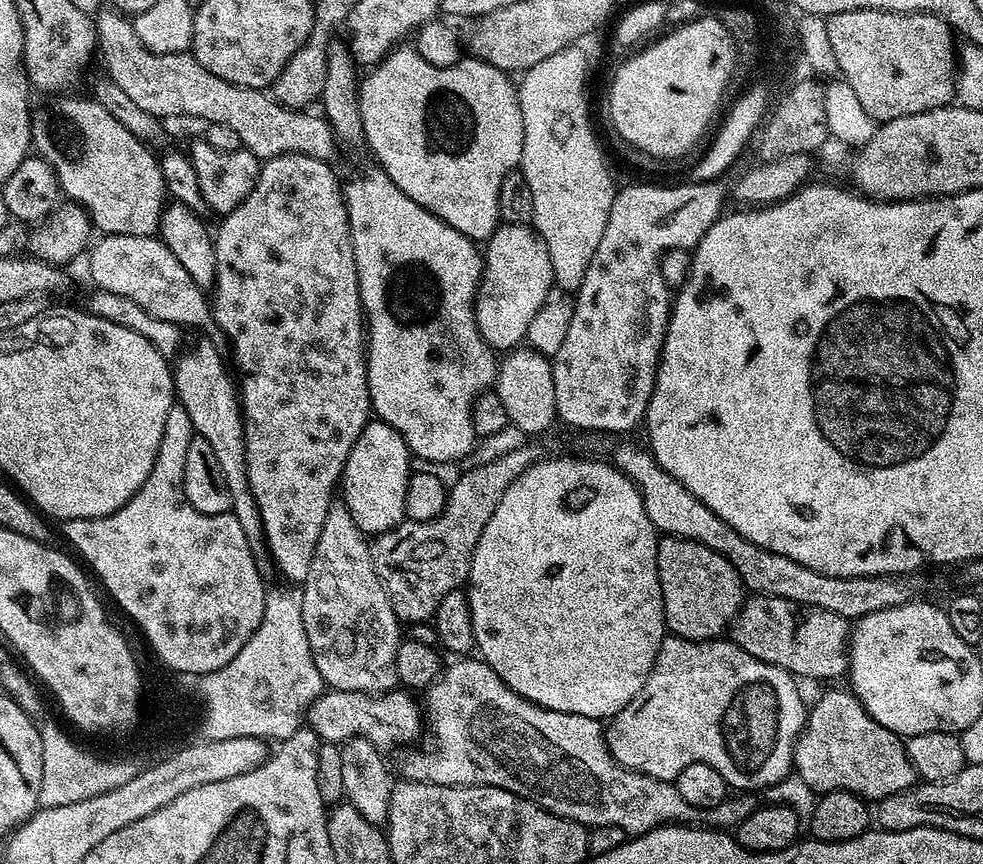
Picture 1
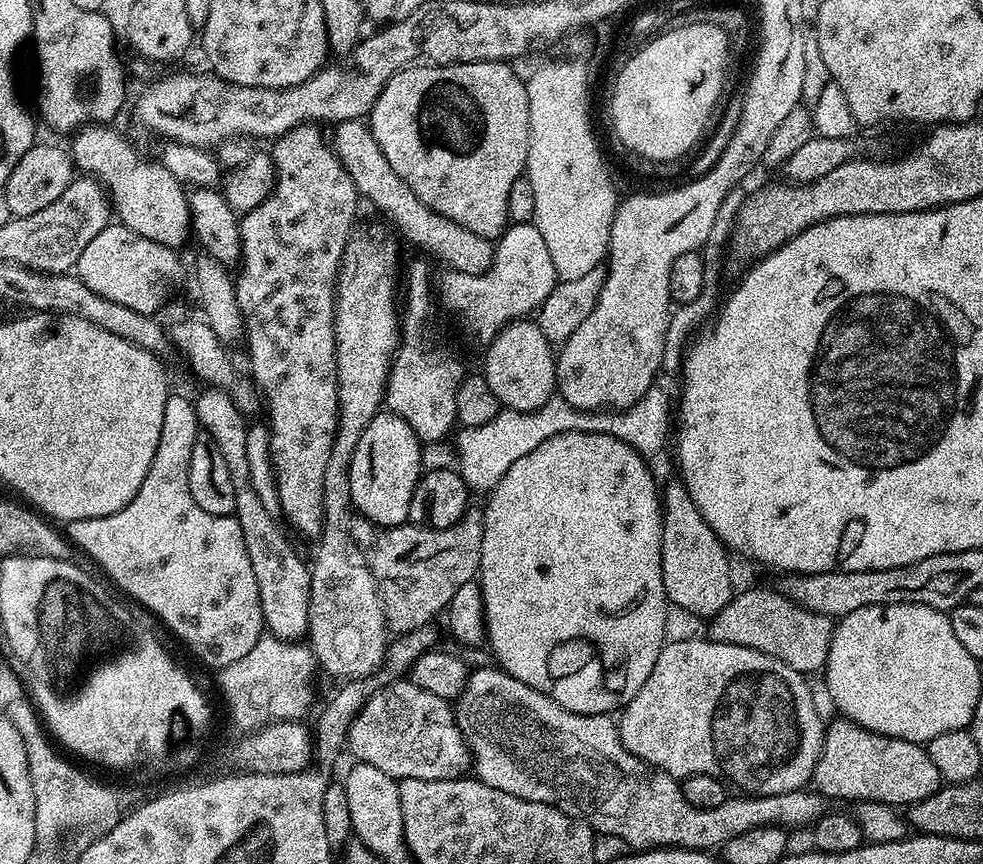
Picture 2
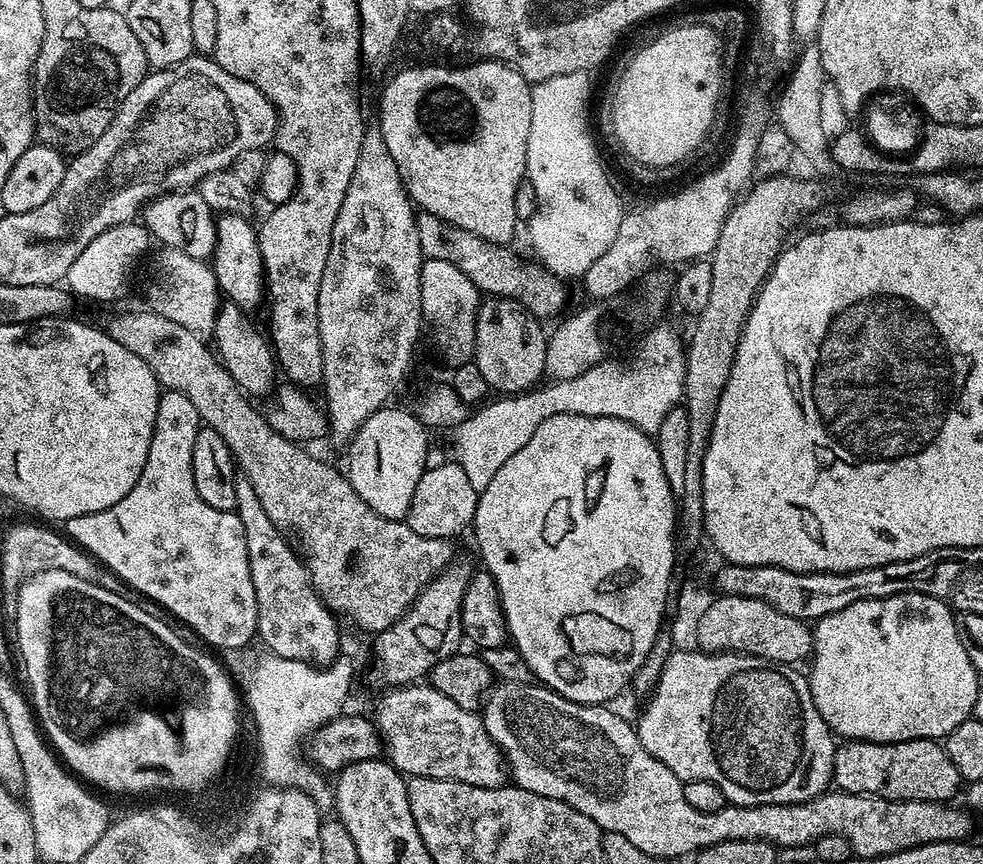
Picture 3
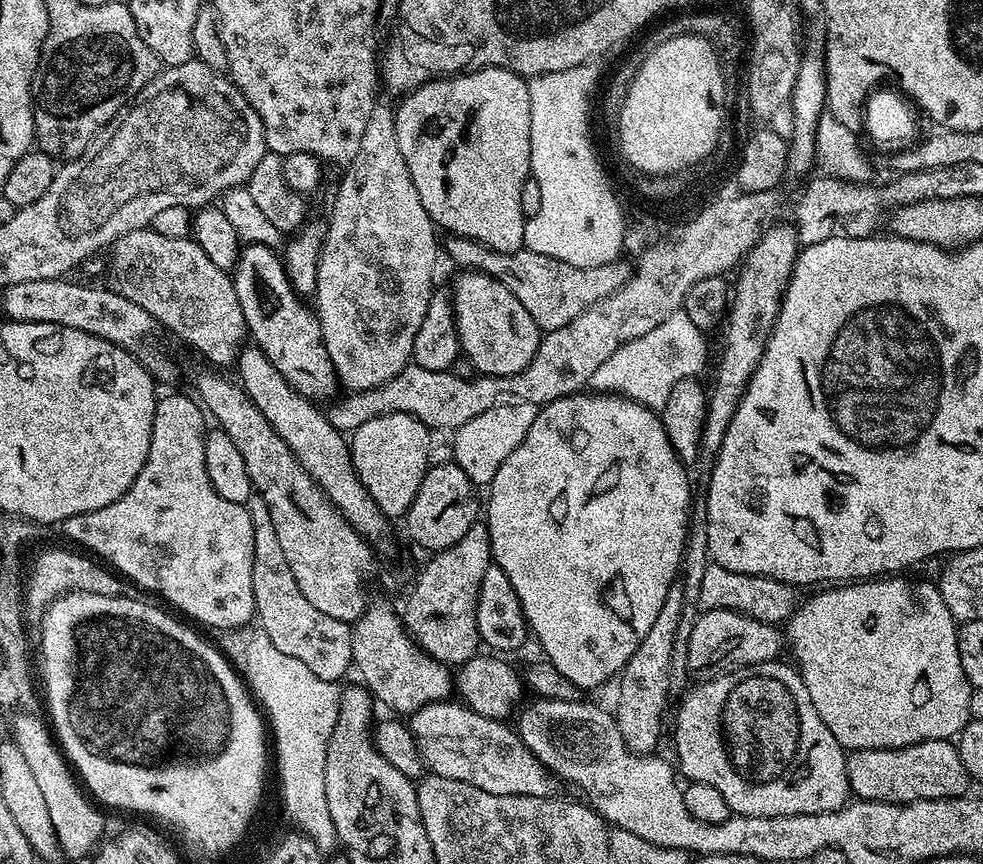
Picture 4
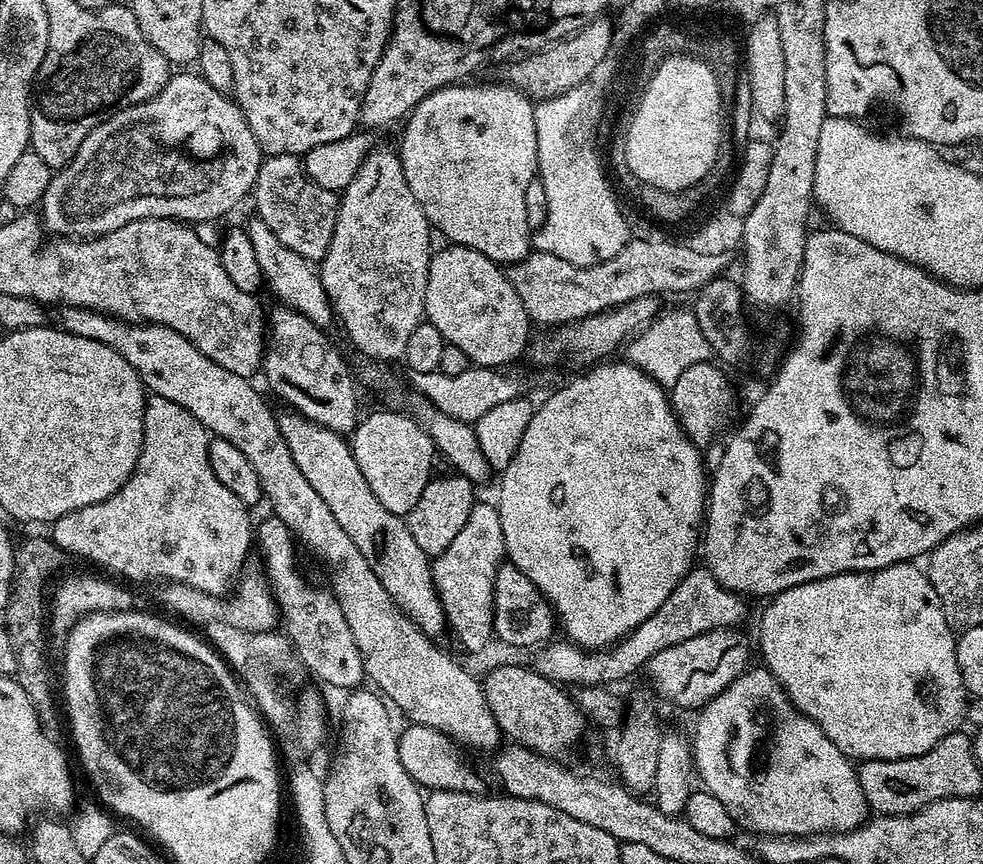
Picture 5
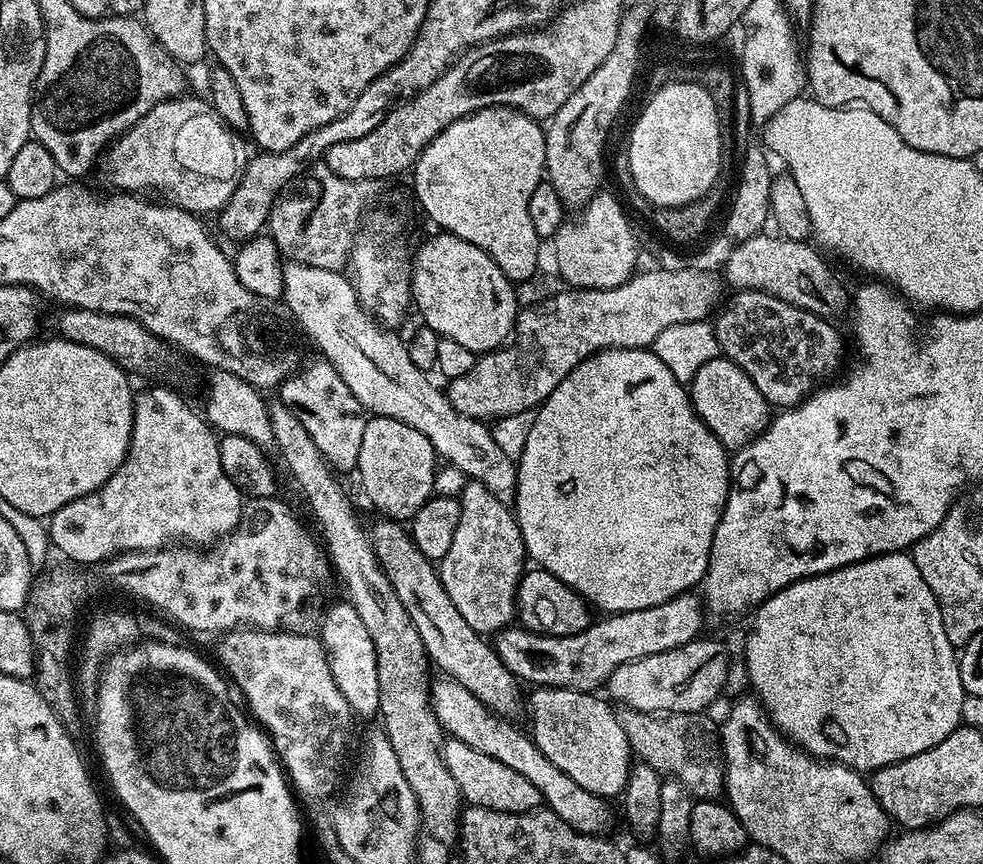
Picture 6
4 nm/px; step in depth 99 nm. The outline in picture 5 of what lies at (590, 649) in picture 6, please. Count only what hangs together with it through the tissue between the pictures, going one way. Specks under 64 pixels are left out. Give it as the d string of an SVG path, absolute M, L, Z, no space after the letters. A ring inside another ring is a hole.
M696 566L688 571L670 598L666 598L650 618L646 618L646 622L615 641L609 652L587 652L587 647L556 638L543 645L544 653L534 661L534 667L545 678L561 686L608 686L612 684L611 680L624 680L639 668L641 671L658 650L678 646L678 642L686 642L686 638L698 638L698 634L706 634L715 628L740 626L748 616L747 603L749 601L741 593L722 586L708 567Z

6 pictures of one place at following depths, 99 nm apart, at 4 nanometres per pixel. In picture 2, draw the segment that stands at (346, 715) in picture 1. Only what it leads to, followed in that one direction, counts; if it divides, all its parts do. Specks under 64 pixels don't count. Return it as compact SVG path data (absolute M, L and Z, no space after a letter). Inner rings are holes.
M408 678L393 680L392 683L383 685L366 702L366 706L362 706L362 710L348 728L346 748L349 753L352 751L356 755L355 759L359 763L374 766L374 770L382 770L382 774L397 782L406 778L458 780L467 773L464 771L472 768L472 751L456 724L453 705L430 694L430 690L414 686Z

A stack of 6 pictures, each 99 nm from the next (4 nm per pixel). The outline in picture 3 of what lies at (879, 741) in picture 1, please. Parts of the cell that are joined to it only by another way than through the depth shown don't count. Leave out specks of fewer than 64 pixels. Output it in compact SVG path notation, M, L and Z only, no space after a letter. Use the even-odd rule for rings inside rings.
M869 740L841 743L834 754L832 784L839 791L887 800L935 800L948 802L962 781L958 766L950 762L943 743L935 740L907 740L875 744Z

